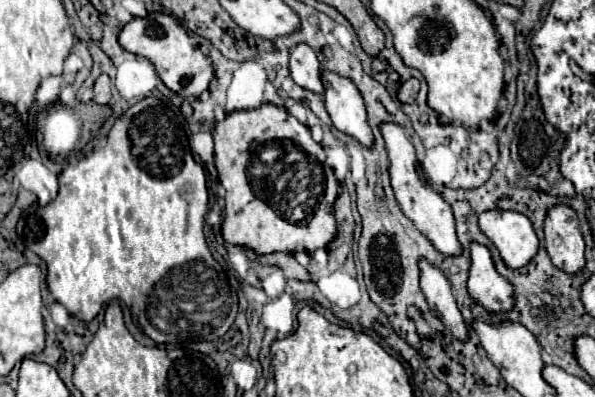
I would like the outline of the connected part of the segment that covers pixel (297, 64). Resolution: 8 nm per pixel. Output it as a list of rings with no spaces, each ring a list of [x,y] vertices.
[[[295,44],[289,50],[289,70],[295,84],[301,88],[307,88],[315,94],[323,94],[321,84],[321,64],[315,56],[315,52],[307,44]]]

